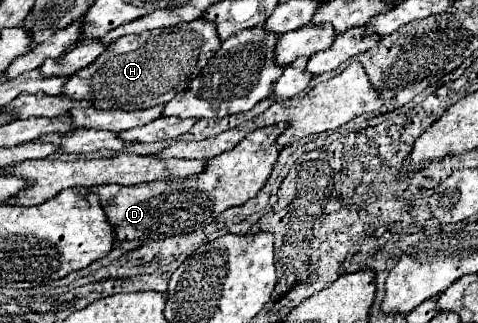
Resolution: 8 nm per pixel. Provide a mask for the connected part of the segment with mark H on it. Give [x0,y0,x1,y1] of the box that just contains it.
[65,19,221,109]

